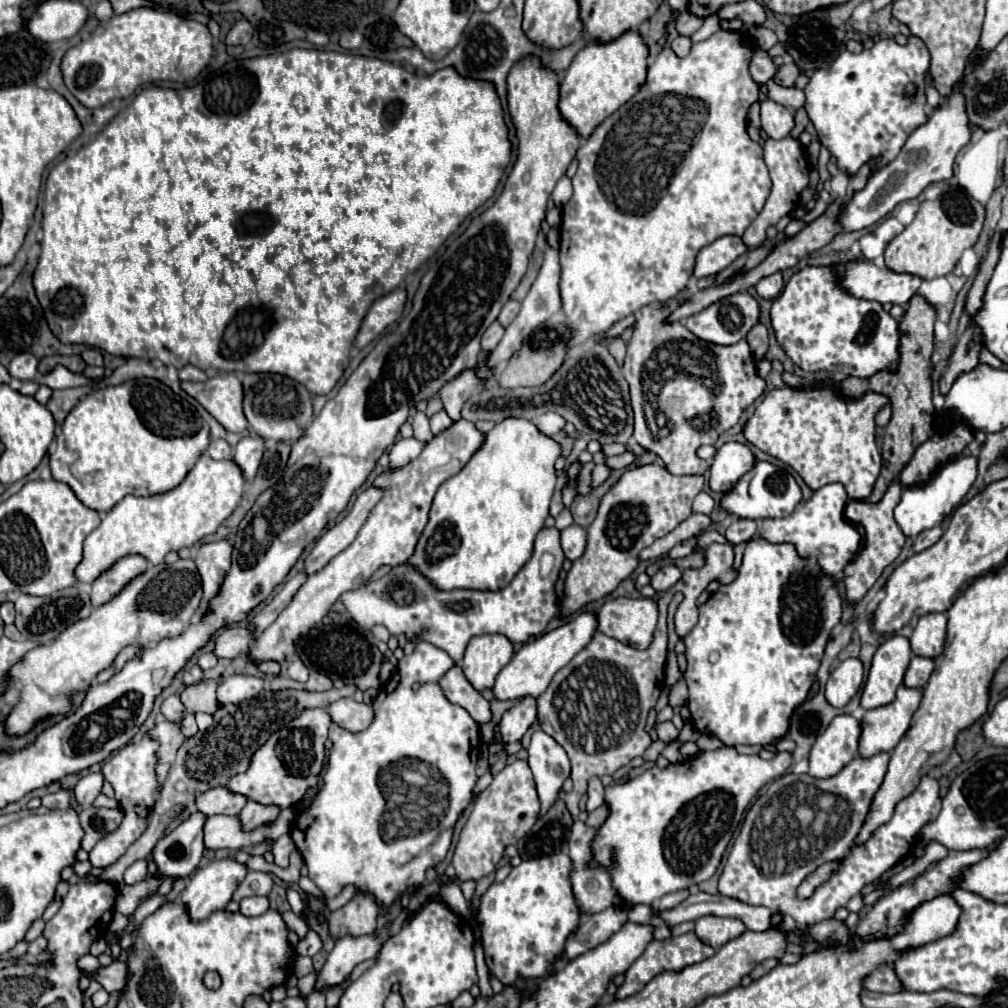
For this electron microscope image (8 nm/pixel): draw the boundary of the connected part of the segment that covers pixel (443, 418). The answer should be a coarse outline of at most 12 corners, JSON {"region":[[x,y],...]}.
{"region":[[440,411],[430,419],[434,435],[452,425],[446,411]]}

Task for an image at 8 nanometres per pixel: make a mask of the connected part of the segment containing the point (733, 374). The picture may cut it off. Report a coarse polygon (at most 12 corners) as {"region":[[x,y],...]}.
{"region":[[642,307],[622,371],[634,439],[670,473],[766,393],[746,339]]}

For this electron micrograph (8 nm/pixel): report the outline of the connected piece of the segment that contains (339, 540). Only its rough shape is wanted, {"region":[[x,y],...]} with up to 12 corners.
{"region":[[362,491],[350,513],[330,527],[304,561],[318,573],[356,537],[382,491]]}

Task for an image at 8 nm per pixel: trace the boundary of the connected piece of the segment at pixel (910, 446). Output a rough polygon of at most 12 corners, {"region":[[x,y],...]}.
{"region":[[912,297],[898,373],[848,377],[846,397],[886,395],[892,419],[870,503],[932,437],[936,311]]}

